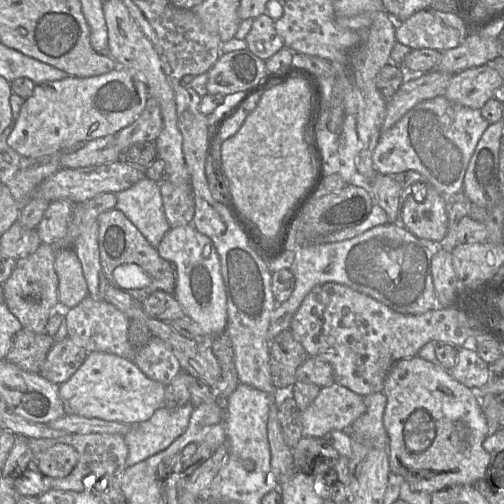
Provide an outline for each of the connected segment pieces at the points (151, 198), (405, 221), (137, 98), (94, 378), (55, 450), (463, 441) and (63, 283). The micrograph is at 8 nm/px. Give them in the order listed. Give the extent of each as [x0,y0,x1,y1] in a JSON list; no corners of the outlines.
[[115,171,171,249],[400,183,448,242],[7,67,148,157],[59,352,166,424],[34,443,78,478],[382,355,490,494],[55,248,89,308]]

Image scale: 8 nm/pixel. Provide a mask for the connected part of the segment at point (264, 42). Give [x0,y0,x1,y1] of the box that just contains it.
[244,14,284,61]

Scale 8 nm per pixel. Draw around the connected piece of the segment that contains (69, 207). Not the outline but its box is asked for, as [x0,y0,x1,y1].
[37,200,75,246]

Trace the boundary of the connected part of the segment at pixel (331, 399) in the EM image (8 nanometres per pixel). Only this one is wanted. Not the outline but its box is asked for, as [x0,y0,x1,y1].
[302,382,366,438]

